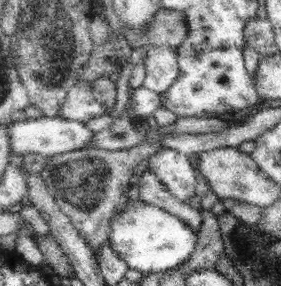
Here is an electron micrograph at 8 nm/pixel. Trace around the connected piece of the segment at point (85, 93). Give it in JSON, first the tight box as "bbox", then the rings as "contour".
{"bbox":[57,81,107,123],"contour":[[[79,81],[67,92],[65,103],[61,105],[57,116],[85,123],[105,114],[107,107],[95,99],[92,84],[89,81]]]}

